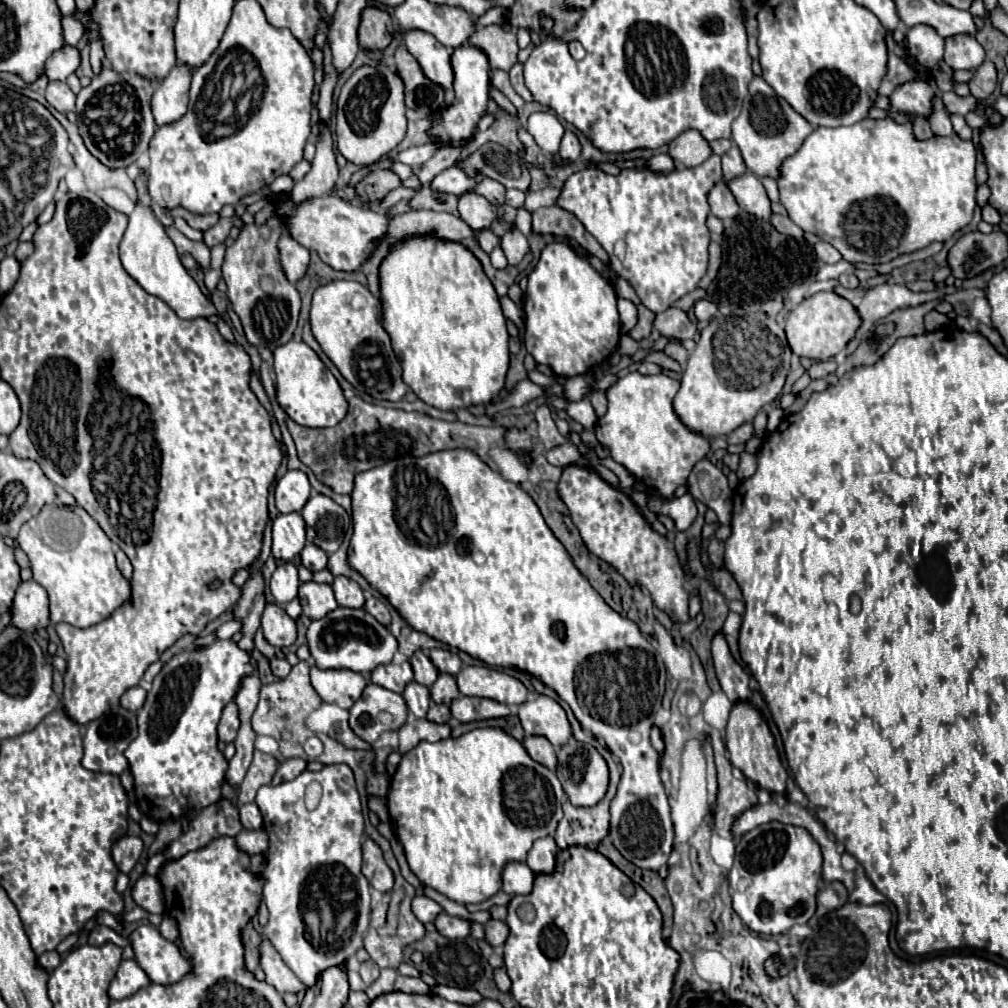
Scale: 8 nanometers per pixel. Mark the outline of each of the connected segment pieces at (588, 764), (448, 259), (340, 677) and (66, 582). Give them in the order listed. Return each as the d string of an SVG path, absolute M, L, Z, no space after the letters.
M571 738L557 752L557 760L559 760L557 778L559 778L565 794L569 796L569 802L573 806L595 806L595 802L599 802L603 798L603 794L607 792L607 782L609 782L609 770L607 770L605 760L601 758L601 754L593 746Z
M417 236L393 248L379 272L383 326L403 366L403 382L439 410L493 402L505 388L509 334L499 298L477 258L461 244Z
M313 664L311 684L323 702L351 708L367 686L367 678L353 670L321 670Z
M77 510L81 520L81 536L69 550L53 550L39 536L39 524L35 518L25 522L19 530L19 546L27 554L33 570L33 580L39 582L51 600L51 624L67 622L75 628L89 628L107 620L117 608L131 600L131 584L119 572L111 550L111 540L101 526L83 510Z

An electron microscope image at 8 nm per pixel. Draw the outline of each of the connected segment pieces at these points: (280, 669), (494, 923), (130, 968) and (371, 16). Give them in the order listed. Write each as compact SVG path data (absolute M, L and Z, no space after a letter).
M275 658L271 660L271 670L277 678L285 678L291 672L291 664L285 658Z
M489 920L485 924L485 934L487 934L487 942L497 948L497 946L503 946L507 936L509 936L509 926L505 922L499 922L499 920Z
M123 960L119 964L119 970L109 986L109 998L121 1000L127 996L133 996L137 990L149 986L149 978L143 970L139 970L139 964L135 960Z
M365 8L359 26L359 46L363 50L385 50L393 40L391 16L377 8Z

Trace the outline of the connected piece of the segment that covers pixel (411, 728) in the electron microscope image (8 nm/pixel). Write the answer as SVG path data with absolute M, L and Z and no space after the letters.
M409 718L397 730L397 734L399 734L399 752L405 754L405 752L413 750L423 740L427 740L427 742L447 740L451 736L451 728L447 724L435 724L435 722L429 722L429 720Z

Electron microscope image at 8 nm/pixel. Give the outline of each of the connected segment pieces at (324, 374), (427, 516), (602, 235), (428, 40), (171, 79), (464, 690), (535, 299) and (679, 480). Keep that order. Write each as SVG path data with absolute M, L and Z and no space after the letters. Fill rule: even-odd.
M289 340L287 344L277 346L273 356L273 370L277 376L277 400L291 420L309 428L329 428L337 426L345 418L349 404L343 396L339 382L305 342Z
M445 450L445 452L435 452L427 454L423 458L403 458L395 462L387 462L383 466L377 466L375 470L367 470L363 474L355 476L355 488L353 488L353 536L351 536L351 546L349 546L349 562L351 568L355 568L359 574L371 582L375 590L379 590L393 608L419 632L429 634L435 640L441 640L453 648L459 648L467 652L469 656L489 664L489 666L499 666L499 668L517 668L523 672L529 672L531 676L539 678L545 686L553 688L561 700L569 704L573 710L575 718L579 720L581 728L595 738L605 740L607 748L619 758L623 766L621 782L617 788L617 794L611 802L611 828L609 828L609 840L613 846L621 852L621 856L635 866L643 870L659 870L661 866L667 864L669 854L673 850L673 824L671 824L671 806L669 806L669 796L665 792L665 786L659 776L659 754L649 742L649 730L653 726L655 714L661 708L661 698L665 692L665 666L657 650L641 636L639 628L635 622L629 618L623 618L615 610L599 598L599 594L591 588L591 584L579 574L575 564L571 562L571 556L563 548L563 544L551 534L549 526L543 522L543 516L535 502L531 500L529 494L525 494L517 484L507 482L499 472L491 470L475 452L471 450ZM617 678L639 678L641 682L621 682Z
M711 154L711 156L707 158L707 162L703 162L703 164L697 166L695 170L675 168L675 170L669 172L669 174L653 172L653 170L649 170L649 168L623 168L617 176L611 176L611 174L605 174L603 170L597 170L597 168L585 168L585 170L575 172L575 174L571 174L571 176L567 178L567 182L565 182L565 186L563 186L563 192L561 192L561 196L559 196L559 206L561 206L563 210L575 214L575 216L579 218L579 222L581 222L581 224L597 238L597 242L607 250L607 254L609 254L609 258L611 258L611 260L609 260L609 272L611 272L613 276L625 278L625 280L635 288L635 292L637 292L637 296L641 298L641 302L643 302L651 312L659 314L659 312L665 312L665 310L667 310L673 302L677 302L681 296L685 296L685 294L689 294L691 290L695 290L695 288L697 288L697 282L703 278L703 274L705 274L705 270L707 270L707 248L709 248L709 242L711 242L711 232L709 232L709 228L707 228L707 218L709 218L709 214L711 214L707 196L709 196L711 188L713 188L717 182L721 182L721 180L723 180L721 158L719 158L717 154ZM617 240L623 240L625 246L627 246L625 258L617 258L615 252L613 252L613 246L615 246Z
M421 30L405 32L403 36L407 50L423 68L423 74L439 84L445 92L453 90L453 66L451 66L451 50L437 42L431 34Z
M175 66L169 76L155 88L151 108L157 126L167 126L181 120L187 112L189 102L189 84L191 84L191 70L187 66Z
M465 666L455 678L463 696L491 698L507 706L521 704L527 698L527 688L517 678L485 666Z
M553 242L541 252L535 270L529 274L523 310L527 352L557 376L587 374L589 368L607 360L617 348L621 322L615 290L587 260L563 242Z
M631 372L625 378L619 378L619 382L607 390L607 400L609 400L607 414L599 418L595 424L595 436L599 444L609 448L611 458L621 466L625 466L639 482L655 488L663 498L673 498L677 486L687 484L693 466L709 454L709 440L703 434L689 430L675 414L673 398L677 390L679 390L679 382L665 374L643 376L639 372Z

